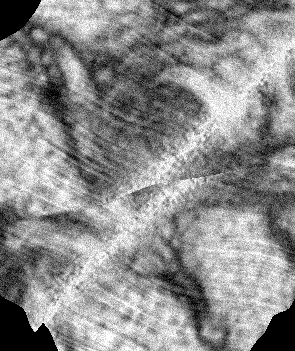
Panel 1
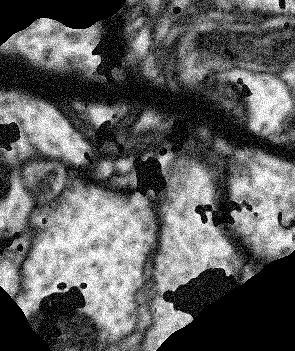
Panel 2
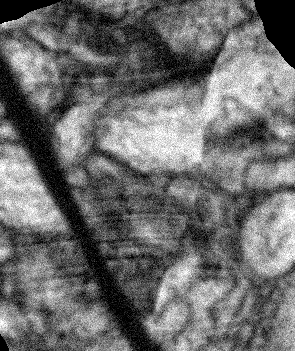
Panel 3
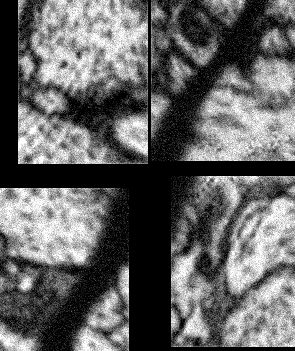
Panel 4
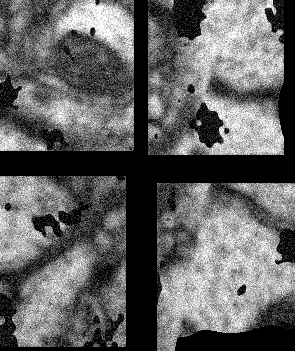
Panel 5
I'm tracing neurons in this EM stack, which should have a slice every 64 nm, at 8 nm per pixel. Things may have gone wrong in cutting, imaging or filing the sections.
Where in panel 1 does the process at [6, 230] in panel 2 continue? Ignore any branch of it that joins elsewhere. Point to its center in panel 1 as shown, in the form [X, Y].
[17, 294]

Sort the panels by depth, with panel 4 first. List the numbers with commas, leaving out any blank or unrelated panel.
4, 3, 1, 5, 2

